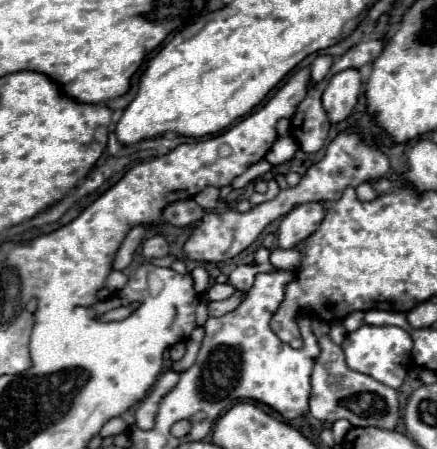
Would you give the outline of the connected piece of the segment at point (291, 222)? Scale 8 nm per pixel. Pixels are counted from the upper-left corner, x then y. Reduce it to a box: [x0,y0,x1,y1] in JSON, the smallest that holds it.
[278,202,324,248]

